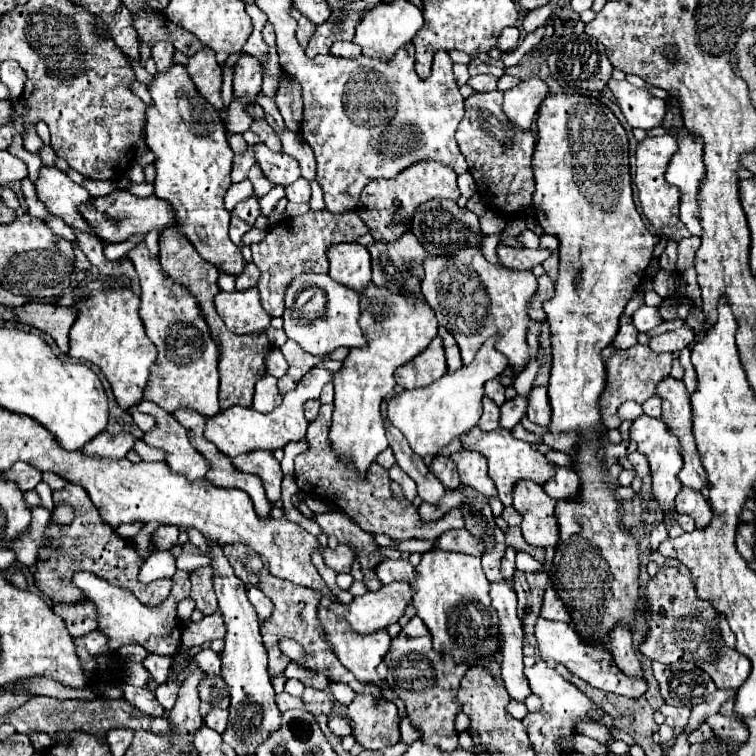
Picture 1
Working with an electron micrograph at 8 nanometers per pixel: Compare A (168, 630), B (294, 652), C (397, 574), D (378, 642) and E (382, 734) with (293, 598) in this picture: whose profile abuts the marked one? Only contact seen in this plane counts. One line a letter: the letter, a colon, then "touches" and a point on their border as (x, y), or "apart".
A: apart
B: touches (294, 640)
C: apart
D: touches (338, 658)
E: touches (370, 694)

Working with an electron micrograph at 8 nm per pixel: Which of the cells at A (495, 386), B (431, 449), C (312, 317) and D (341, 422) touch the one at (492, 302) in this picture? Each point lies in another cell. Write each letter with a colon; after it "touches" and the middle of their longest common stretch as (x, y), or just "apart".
A: apart
B: touches (496, 350)
C: apart
D: touches (432, 310)

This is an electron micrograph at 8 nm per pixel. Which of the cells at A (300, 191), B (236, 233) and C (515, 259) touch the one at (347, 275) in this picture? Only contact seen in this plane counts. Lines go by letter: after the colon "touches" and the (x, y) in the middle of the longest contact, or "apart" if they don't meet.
A: apart
B: apart
C: apart

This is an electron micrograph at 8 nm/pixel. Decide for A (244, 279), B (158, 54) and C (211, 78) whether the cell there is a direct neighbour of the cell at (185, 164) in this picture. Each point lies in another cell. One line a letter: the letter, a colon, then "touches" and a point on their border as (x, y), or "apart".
A: touches (242, 270)
B: touches (165, 70)
C: touches (198, 90)

